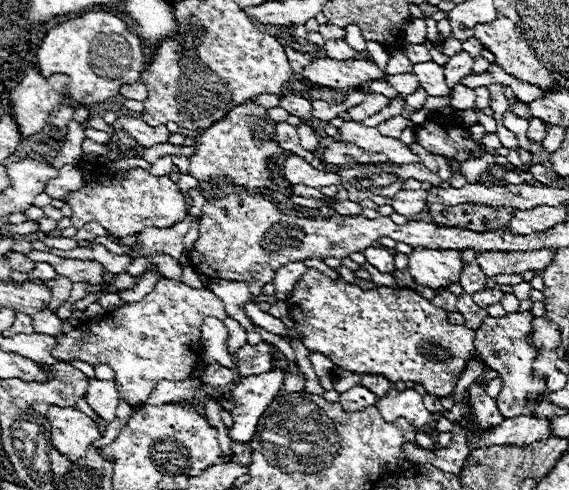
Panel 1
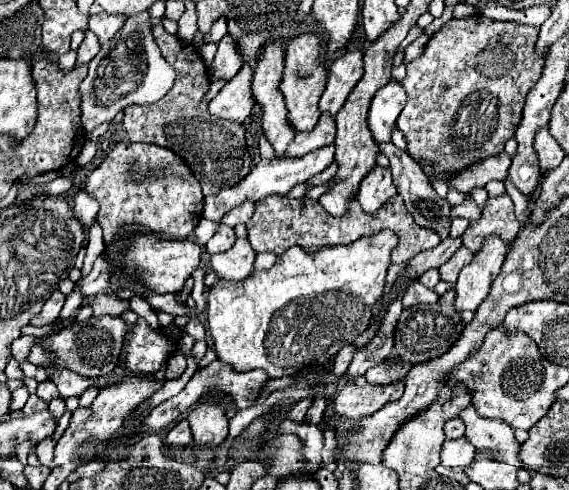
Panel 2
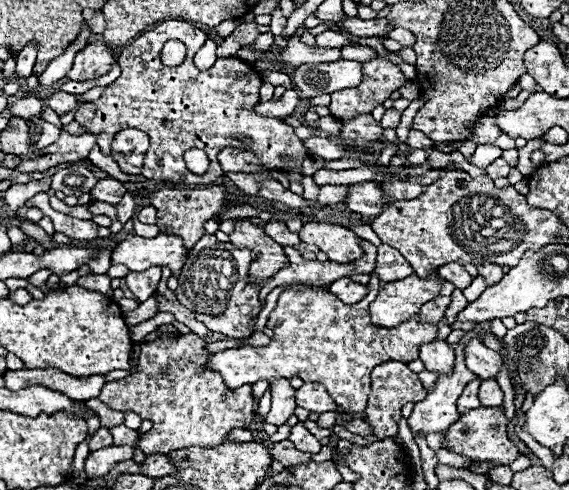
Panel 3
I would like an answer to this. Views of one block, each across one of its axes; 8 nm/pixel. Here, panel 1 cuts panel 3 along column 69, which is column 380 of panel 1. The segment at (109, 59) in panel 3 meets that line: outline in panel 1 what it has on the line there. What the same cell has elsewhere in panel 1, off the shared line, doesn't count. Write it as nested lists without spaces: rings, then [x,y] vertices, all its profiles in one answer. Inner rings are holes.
[[[316,58],[308,66],[304,66],[302,80],[306,80],[312,88],[336,88],[336,90],[352,90],[362,82],[380,80],[386,74],[372,60],[332,60],[332,58]]]

